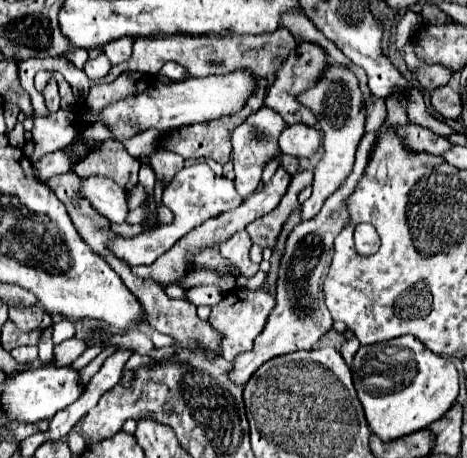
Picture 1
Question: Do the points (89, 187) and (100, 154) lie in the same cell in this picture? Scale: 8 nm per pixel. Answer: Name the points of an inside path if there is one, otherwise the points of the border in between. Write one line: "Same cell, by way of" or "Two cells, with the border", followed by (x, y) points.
Two cells, with the border (82, 178), (89, 175), (102, 175), (103, 177), (111, 178), (118, 186), (127, 191)

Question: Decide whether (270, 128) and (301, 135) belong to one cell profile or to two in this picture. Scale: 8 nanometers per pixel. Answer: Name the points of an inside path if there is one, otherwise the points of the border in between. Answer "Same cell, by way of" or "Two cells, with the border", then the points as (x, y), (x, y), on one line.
Two cells, with the border (287, 125), (282, 130), (282, 133), (279, 135), (278, 138), (278, 146), (281, 155), (292, 155), (300, 159)

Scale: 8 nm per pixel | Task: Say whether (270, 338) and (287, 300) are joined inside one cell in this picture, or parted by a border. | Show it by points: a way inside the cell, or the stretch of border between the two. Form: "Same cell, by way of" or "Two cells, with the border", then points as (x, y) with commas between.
Same cell, by way of (283, 322)

